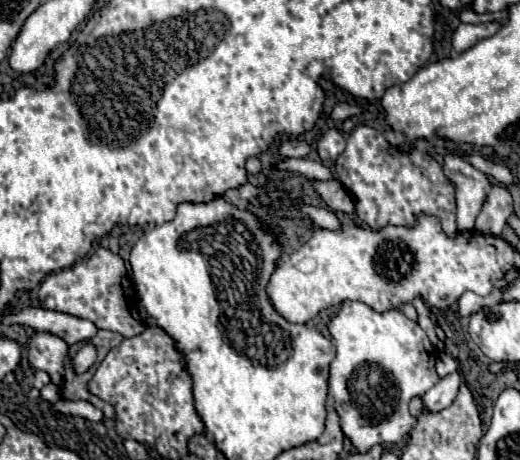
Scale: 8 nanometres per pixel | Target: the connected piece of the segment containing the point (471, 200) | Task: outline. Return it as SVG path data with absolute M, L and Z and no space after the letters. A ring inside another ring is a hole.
M445 155L443 171L457 189L456 223L459 231L471 231L491 183L485 173L477 171L467 159L459 155Z

